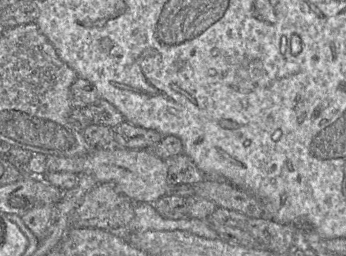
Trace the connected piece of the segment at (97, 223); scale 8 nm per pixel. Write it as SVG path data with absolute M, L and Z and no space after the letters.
M97 184L71 214L70 228L111 230L125 226L134 217L134 203L113 184Z

